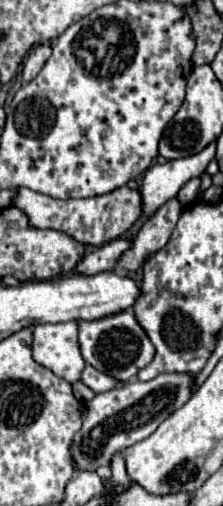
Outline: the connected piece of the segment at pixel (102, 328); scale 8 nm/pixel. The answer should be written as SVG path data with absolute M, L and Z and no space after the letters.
M118 311L118 315L110 315L110 319L78 323L78 341L84 361L94 369L110 375L112 379L118 379L120 383L132 381L138 371L154 359L154 345L134 319L132 311Z

